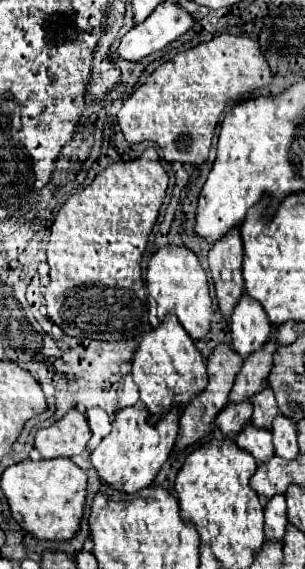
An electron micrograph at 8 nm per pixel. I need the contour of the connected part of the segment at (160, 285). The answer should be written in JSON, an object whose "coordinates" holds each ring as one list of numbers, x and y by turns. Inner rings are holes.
{"coordinates":[[164,247,154,253,148,261,146,273,148,293,158,303,158,319,164,321,166,315,176,315,180,325,188,331,194,341,200,341,210,331,212,319,212,299,208,289,208,277,198,263,198,257,184,247]]}

